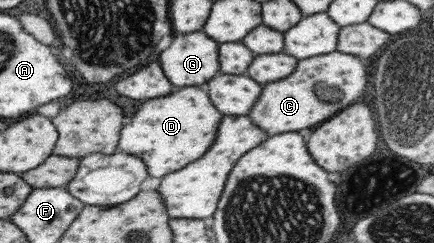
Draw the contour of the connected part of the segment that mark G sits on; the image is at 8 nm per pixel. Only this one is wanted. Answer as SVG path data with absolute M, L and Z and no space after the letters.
M201 30L186 34L173 34L172 44L160 52L160 68L164 76L171 82L173 88L186 86L203 86L213 76L218 75L218 43L208 38Z

